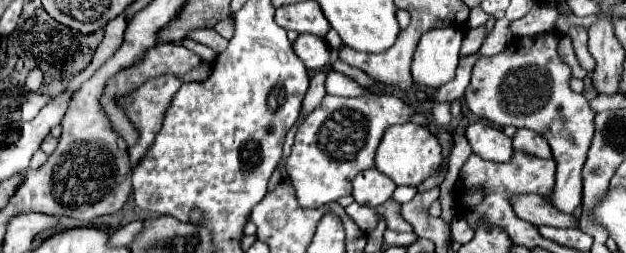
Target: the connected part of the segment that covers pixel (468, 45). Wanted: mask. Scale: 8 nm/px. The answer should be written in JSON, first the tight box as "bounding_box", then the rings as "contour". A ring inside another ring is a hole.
{"bounding_box":[460,16,496,54],"contour":[[[490,16],[490,22],[488,22],[488,24],[482,24],[482,26],[474,28],[474,30],[470,30],[470,32],[466,34],[466,38],[464,38],[464,42],[462,42],[460,54],[476,54],[476,52],[480,50],[480,46],[482,46],[482,42],[484,42],[486,34],[488,34],[488,32],[492,30],[492,26],[494,26],[492,20],[496,22],[496,18]]]}

